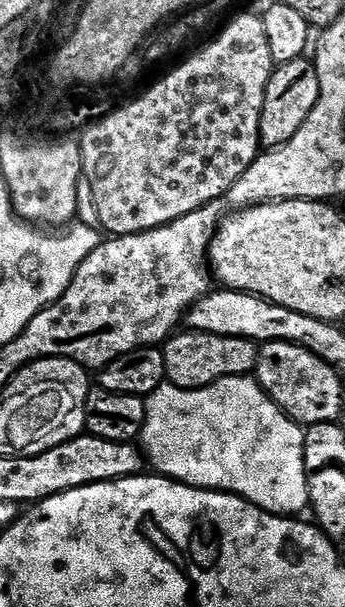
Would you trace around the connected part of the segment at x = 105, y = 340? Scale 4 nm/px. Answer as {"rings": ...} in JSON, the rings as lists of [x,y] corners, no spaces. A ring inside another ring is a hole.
{"rings":[[[198,211],[190,217],[172,221],[169,225],[147,233],[113,237],[106,245],[104,242],[103,249],[109,253],[102,252],[92,263],[82,265],[74,278],[77,283],[77,301],[66,300],[63,306],[46,309],[25,329],[25,353],[33,357],[33,349],[37,349],[37,345],[41,345],[41,349],[53,349],[53,345],[57,345],[57,341],[53,341],[54,324],[59,321],[65,325],[65,329],[57,329],[57,337],[61,337],[61,333],[73,333],[73,337],[77,337],[77,341],[73,341],[73,353],[77,353],[77,358],[85,357],[83,361],[89,361],[85,367],[89,371],[97,371],[97,361],[106,361],[110,366],[128,358],[130,355],[125,349],[133,355],[138,351],[164,346],[174,336],[173,328],[180,321],[182,324],[189,311],[211,293],[211,269],[207,264],[207,246],[211,237],[205,234],[205,215]],[[145,305],[157,305],[157,321],[161,321],[161,333],[153,333],[153,321],[149,321],[149,309],[145,309]]]}

